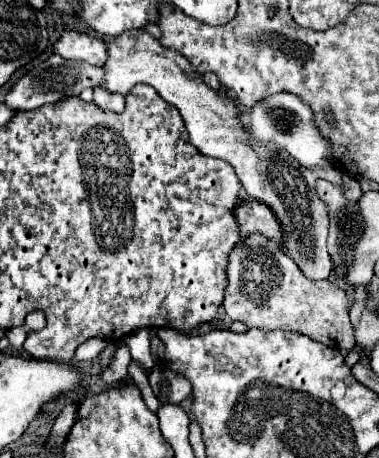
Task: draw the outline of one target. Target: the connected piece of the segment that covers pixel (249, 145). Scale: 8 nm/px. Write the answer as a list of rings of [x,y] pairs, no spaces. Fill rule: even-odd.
[[[125,32],[117,36],[113,42],[109,42],[107,48],[109,60],[103,66],[105,88],[109,92],[125,96],[135,84],[153,86],[169,104],[173,104],[181,112],[195,148],[205,156],[227,160],[235,168],[247,200],[257,200],[271,208],[283,232],[283,250],[295,260],[301,272],[309,280],[325,280],[333,270],[333,262],[325,246],[329,216],[325,202],[317,196],[315,182],[319,178],[325,178],[343,186],[343,192],[349,198],[349,202],[357,202],[361,198],[363,192],[359,182],[337,168],[325,170],[301,166],[287,152],[253,142],[249,132],[241,126],[241,110],[237,108],[237,104],[231,98],[221,98],[219,92],[211,90],[203,82],[203,76],[189,64],[189,60],[183,54],[161,46],[159,40],[155,40],[149,32]]]

